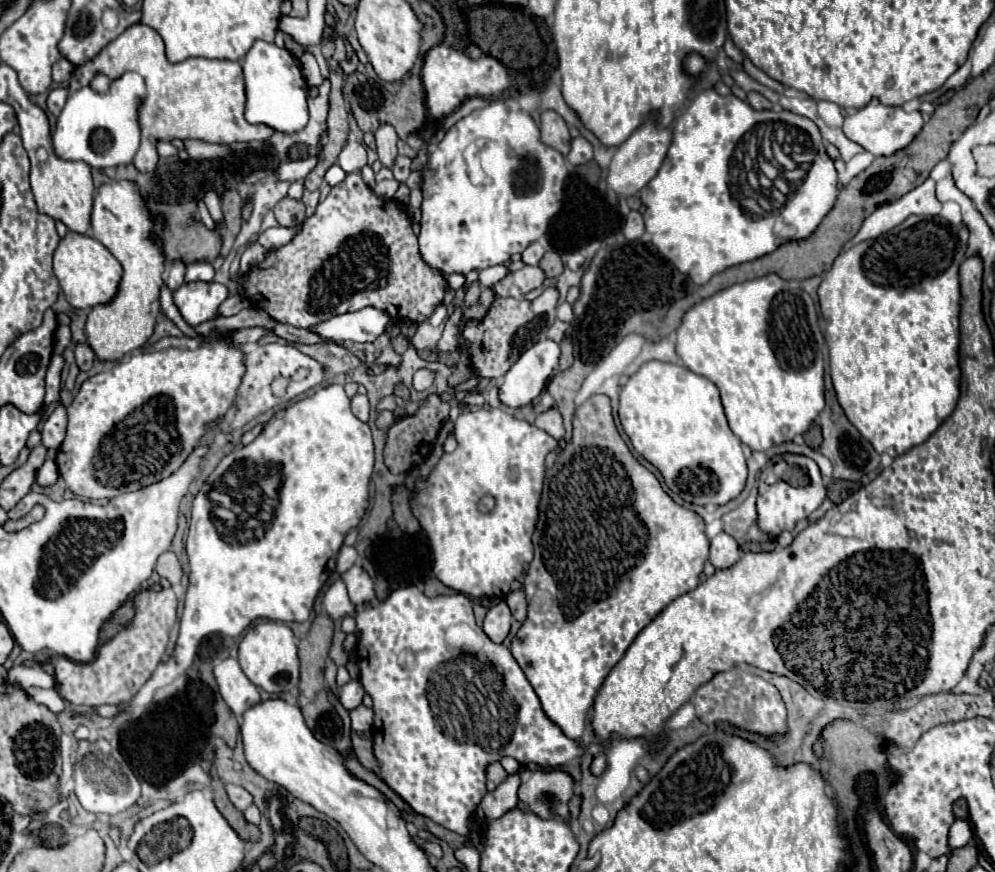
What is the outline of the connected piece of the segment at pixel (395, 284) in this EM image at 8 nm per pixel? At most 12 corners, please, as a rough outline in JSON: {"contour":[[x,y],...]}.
{"contour":[[347,174],[239,284],[311,328],[421,324],[445,276],[407,208]]}

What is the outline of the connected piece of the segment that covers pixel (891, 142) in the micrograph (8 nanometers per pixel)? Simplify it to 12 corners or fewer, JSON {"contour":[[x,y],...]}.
{"contour":[[873,98],[847,114],[843,132],[875,156],[917,136],[919,110]]}

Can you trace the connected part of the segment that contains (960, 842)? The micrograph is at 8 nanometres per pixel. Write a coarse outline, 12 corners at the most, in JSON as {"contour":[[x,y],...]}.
{"contour":[[963,818],[951,824],[949,848],[961,848],[971,840],[971,824]]}

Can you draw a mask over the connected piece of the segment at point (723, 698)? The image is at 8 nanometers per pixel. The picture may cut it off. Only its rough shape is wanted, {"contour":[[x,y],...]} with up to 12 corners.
{"contour":[[741,668],[717,672],[691,704],[705,724],[787,734],[779,690]]}

